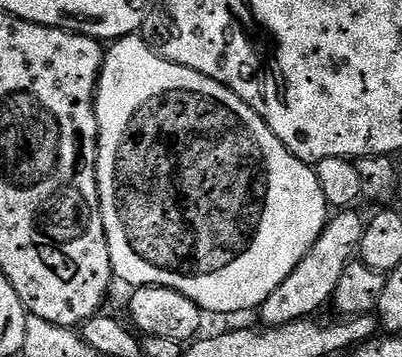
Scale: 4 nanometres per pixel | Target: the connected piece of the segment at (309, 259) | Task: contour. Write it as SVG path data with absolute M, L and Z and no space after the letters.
M341 209L334 215L337 216L334 219L332 216L326 222L323 233L317 238L315 245L311 245L307 254L297 262L291 277L287 277L283 285L279 285L275 293L271 293L267 301L261 303L259 316L261 315L260 322L264 326L282 327L291 321L316 316L316 311L324 303L326 306L332 300L335 289L343 277L343 269L347 269L347 265L354 262L358 254L366 225L366 220L361 219L357 209Z

